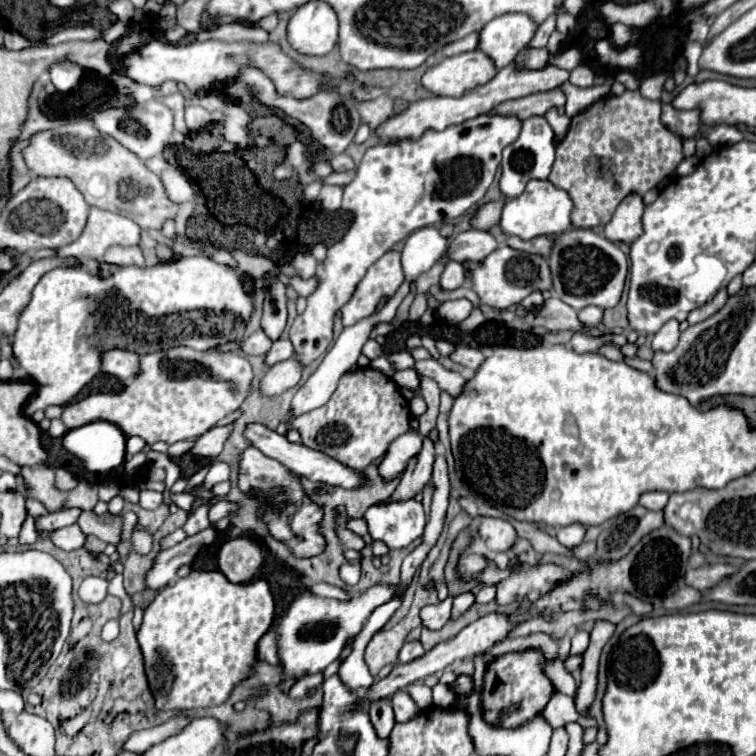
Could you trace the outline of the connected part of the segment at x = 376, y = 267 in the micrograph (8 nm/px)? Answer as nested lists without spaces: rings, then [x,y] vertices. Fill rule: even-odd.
[[[389,250],[367,270],[367,274],[357,284],[351,300],[341,308],[343,326],[353,326],[361,318],[371,316],[381,300],[395,296],[403,282],[405,272],[401,268],[401,252]]]

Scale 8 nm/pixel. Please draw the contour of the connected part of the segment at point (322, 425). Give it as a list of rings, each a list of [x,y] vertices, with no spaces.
[[[357,368],[341,378],[335,394],[325,406],[295,416],[291,426],[301,432],[301,442],[305,446],[319,450],[349,468],[365,470],[385,454],[391,440],[409,430],[409,402],[401,396],[399,386],[383,372]]]

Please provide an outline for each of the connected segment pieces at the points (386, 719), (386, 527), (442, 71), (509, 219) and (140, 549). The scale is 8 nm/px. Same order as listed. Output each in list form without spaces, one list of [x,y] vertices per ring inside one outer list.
[[[381,698],[371,702],[369,706],[369,716],[373,720],[373,726],[377,728],[377,736],[389,736],[393,726],[395,726],[395,716],[393,716],[393,708],[391,708],[391,700],[389,698]]]
[[[415,498],[401,502],[375,502],[365,512],[365,522],[373,540],[387,544],[391,550],[409,546],[425,530],[423,504]]]
[[[473,50],[443,58],[435,68],[423,74],[423,86],[437,96],[463,96],[465,92],[487,84],[497,74],[497,66],[485,52]]]
[[[529,180],[525,192],[519,198],[507,200],[501,214],[501,228],[509,236],[519,236],[523,240],[531,240],[535,236],[553,236],[571,228],[571,210],[573,200],[569,194],[549,180]]]
[[[137,524],[131,534],[131,550],[137,554],[149,554],[151,546],[153,546],[153,534]]]

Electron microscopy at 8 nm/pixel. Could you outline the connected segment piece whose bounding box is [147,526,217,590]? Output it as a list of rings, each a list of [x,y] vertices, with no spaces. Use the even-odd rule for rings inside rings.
[[[209,526],[201,532],[197,532],[195,536],[185,538],[183,542],[179,542],[173,548],[163,550],[157,558],[155,558],[155,566],[151,568],[151,572],[147,574],[147,588],[151,590],[159,590],[163,586],[167,586],[171,580],[177,578],[177,570],[185,564],[191,564],[197,556],[197,552],[203,546],[213,544],[217,538],[217,528]]]

